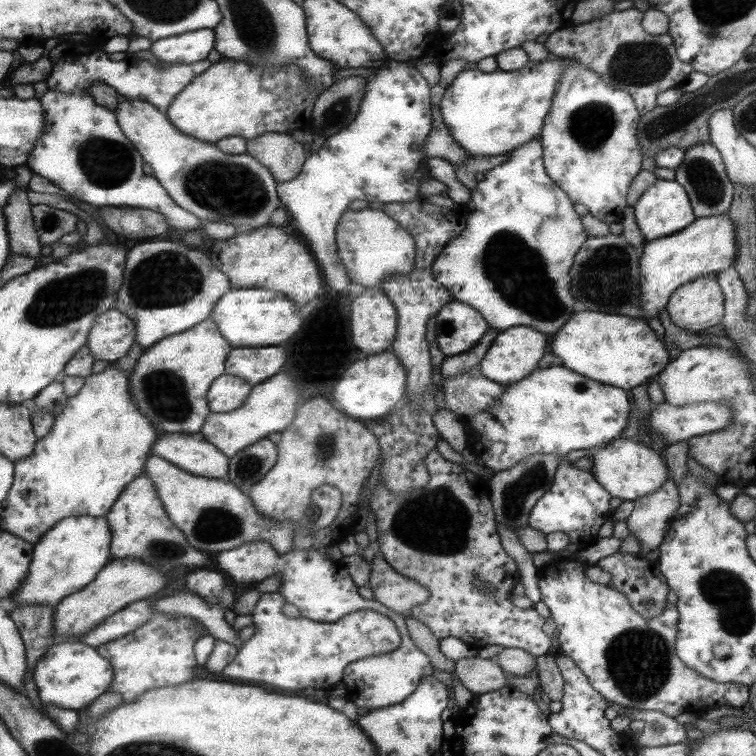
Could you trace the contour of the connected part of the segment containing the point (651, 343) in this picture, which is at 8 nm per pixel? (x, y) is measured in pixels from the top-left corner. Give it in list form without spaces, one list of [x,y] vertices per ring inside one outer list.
[[[584,310],[574,314],[568,324],[554,334],[556,338],[552,338],[552,352],[564,362],[562,366],[576,371],[576,374],[630,392],[635,386],[655,380],[670,363],[666,354],[668,348],[648,326],[650,324],[642,318]]]

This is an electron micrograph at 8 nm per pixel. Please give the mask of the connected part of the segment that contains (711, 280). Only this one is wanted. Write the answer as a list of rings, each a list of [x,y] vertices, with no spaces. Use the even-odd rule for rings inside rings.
[[[716,275],[698,277],[672,293],[665,307],[676,326],[692,333],[716,326],[724,318],[724,296]]]

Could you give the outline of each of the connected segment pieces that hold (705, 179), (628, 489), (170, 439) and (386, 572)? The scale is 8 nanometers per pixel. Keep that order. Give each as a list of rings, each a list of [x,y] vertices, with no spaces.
[[[706,142],[685,150],[684,162],[676,169],[676,182],[681,183],[690,196],[696,216],[716,217],[727,214],[734,202],[735,186],[727,176],[726,163],[714,144]]]
[[[619,437],[608,445],[592,450],[592,476],[613,494],[614,498],[622,501],[637,501],[644,495],[652,494],[668,481],[669,473],[665,456],[652,450],[637,439]]]
[[[164,433],[156,440],[151,453],[160,455],[192,474],[222,478],[228,474],[228,458],[200,433]]]
[[[380,551],[372,560],[371,578],[367,585],[373,591],[374,600],[405,616],[412,608],[425,604],[431,598],[430,591],[422,583],[399,574]]]

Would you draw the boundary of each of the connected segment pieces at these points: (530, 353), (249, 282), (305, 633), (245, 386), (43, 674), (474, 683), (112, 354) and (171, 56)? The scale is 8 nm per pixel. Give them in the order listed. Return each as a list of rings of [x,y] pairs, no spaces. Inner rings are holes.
[[[516,326],[516,330],[504,330],[499,333],[483,358],[481,362],[482,374],[492,382],[502,385],[518,382],[535,372],[540,358],[546,352],[546,346],[548,346],[548,340],[544,333],[536,332],[532,327]]]
[[[276,226],[258,228],[250,234],[236,234],[234,238],[224,242],[216,240],[210,248],[210,258],[228,278],[232,278],[232,288],[248,286],[276,290],[282,292],[286,298],[292,298],[292,302],[296,304],[308,304],[322,288],[320,268],[310,256],[308,248]]]
[[[264,593],[252,612],[254,633],[243,642],[236,658],[224,667],[224,674],[242,682],[264,682],[282,690],[322,688],[332,690],[343,681],[344,669],[352,662],[382,658],[402,644],[402,635],[391,618],[374,610],[352,612],[333,623],[313,619],[289,618],[282,611],[287,604],[284,595]]]
[[[225,372],[211,385],[211,390],[208,390],[211,412],[227,413],[239,409],[253,388],[243,378]]]
[[[56,642],[34,666],[35,684],[44,707],[48,704],[80,710],[104,694],[113,684],[112,662],[84,642]]]
[[[479,656],[462,658],[456,661],[455,674],[457,680],[476,696],[508,686],[508,674],[494,659]]]
[[[110,309],[92,325],[86,346],[95,360],[107,360],[112,364],[126,356],[136,344],[137,332],[133,319],[122,311]]]
[[[202,29],[172,38],[162,38],[160,42],[152,44],[150,52],[163,63],[192,64],[192,62],[207,60],[208,54],[214,48],[215,30]]]

